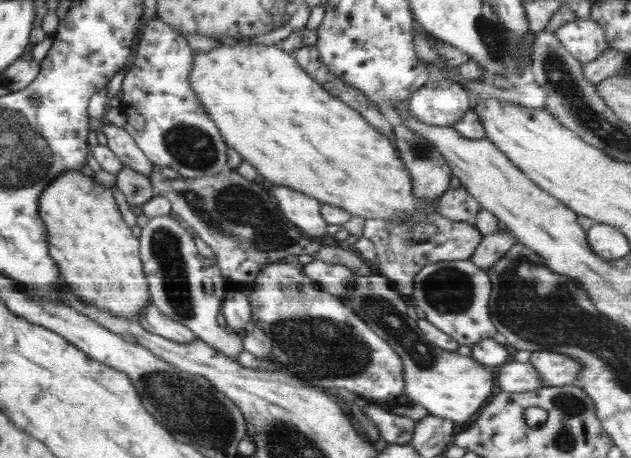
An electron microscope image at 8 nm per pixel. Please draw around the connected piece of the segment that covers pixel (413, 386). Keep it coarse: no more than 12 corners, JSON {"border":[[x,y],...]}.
{"border":[[353,272],[340,297],[403,361],[405,394],[464,423],[494,373],[439,348],[386,276]]}

